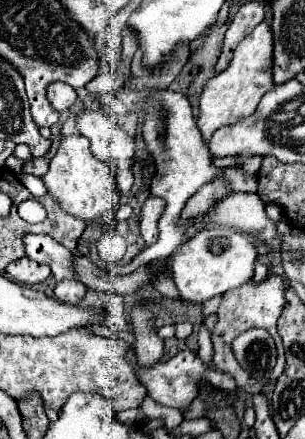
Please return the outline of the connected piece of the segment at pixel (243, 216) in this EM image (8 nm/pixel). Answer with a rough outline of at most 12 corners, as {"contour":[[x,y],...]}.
{"contour":[[229,193],[209,221],[257,235],[281,255],[277,225],[255,193]]}

